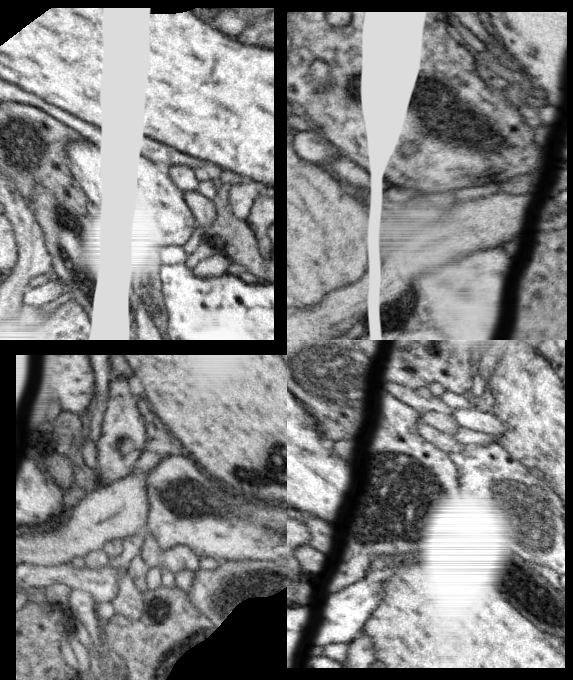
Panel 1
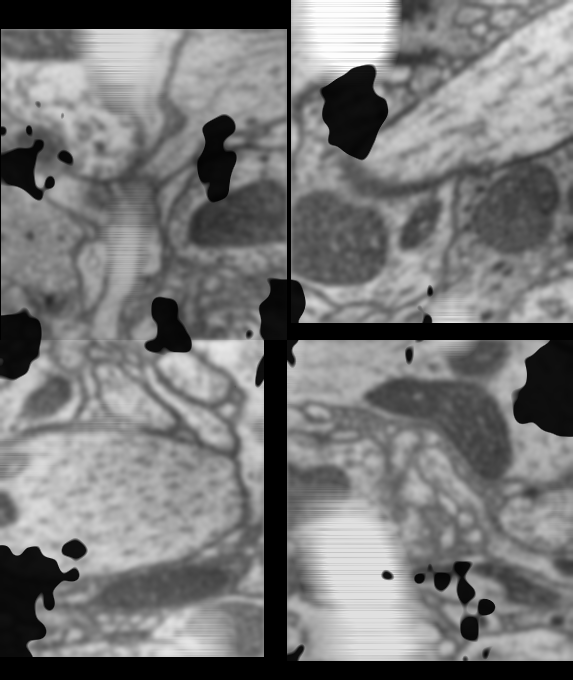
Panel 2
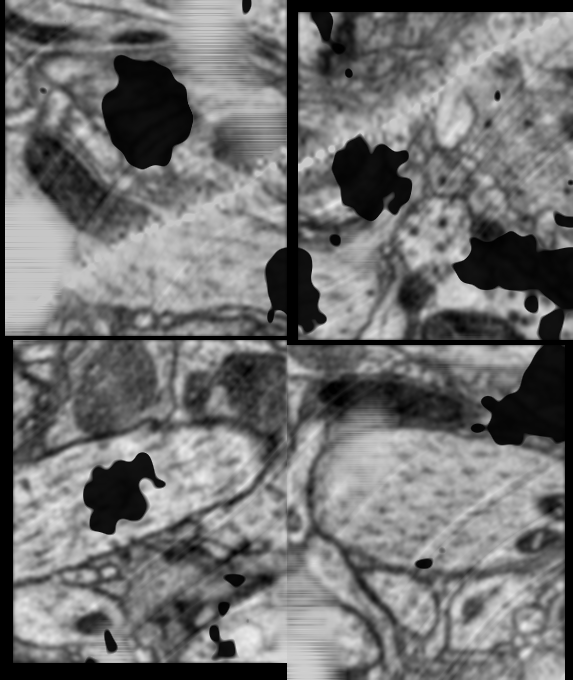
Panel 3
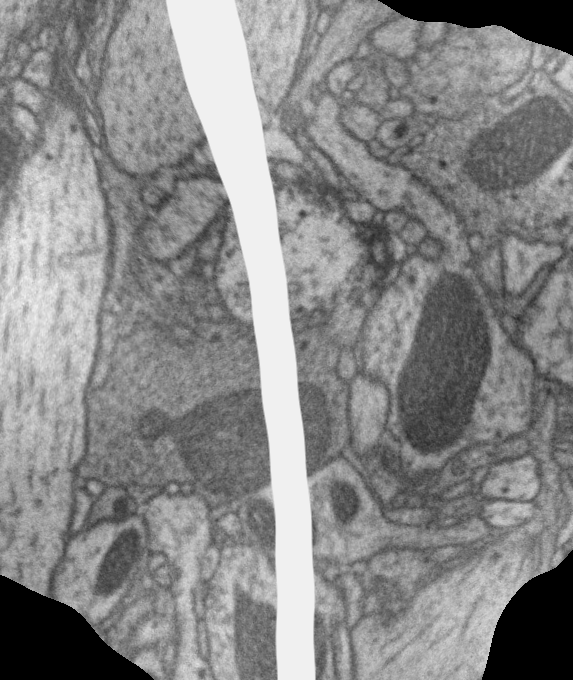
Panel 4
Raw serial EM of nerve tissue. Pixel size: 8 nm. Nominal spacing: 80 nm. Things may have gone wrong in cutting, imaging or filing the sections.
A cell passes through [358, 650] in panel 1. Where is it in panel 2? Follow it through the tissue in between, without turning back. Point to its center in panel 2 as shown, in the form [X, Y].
[211, 429]

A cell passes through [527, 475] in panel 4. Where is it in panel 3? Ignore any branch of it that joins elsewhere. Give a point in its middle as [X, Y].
[261, 205]

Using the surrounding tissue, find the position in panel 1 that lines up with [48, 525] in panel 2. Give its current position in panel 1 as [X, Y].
[268, 415]

